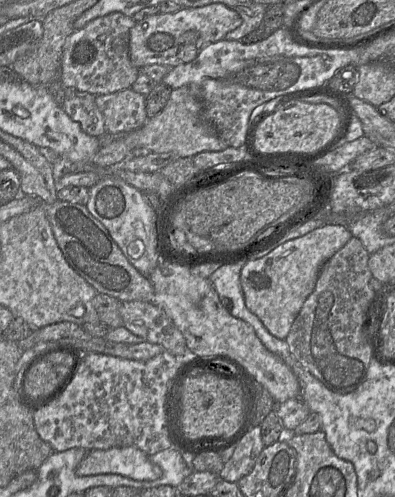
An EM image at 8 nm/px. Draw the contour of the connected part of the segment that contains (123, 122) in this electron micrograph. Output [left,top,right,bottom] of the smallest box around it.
[95,88,149,136]

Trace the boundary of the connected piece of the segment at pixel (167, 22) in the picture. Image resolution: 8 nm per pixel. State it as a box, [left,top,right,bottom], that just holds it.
[130,3,242,69]

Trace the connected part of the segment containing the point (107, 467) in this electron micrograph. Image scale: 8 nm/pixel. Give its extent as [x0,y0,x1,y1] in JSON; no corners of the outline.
[76,446,162,481]

